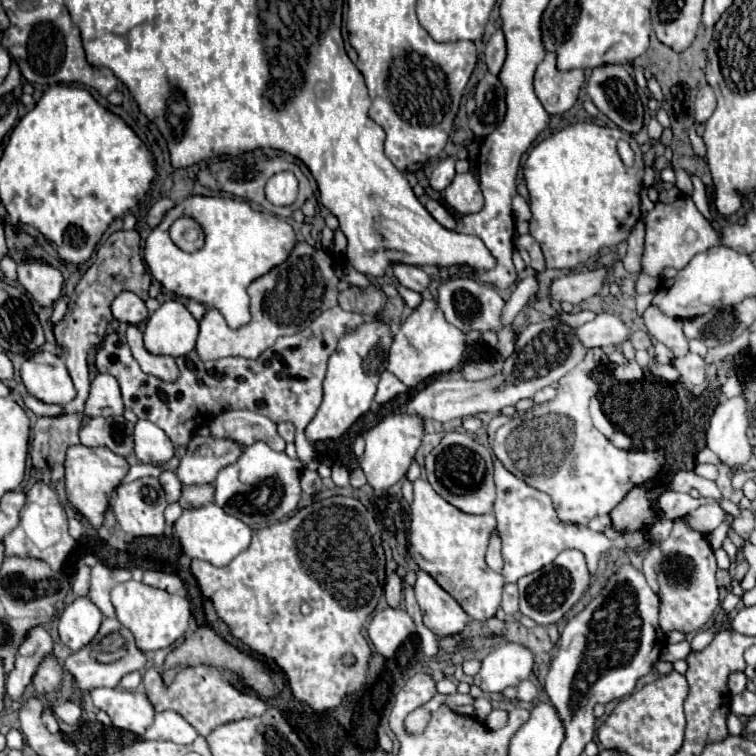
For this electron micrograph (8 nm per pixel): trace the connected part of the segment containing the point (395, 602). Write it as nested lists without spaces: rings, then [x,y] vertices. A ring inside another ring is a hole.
[[[392,574],[386,582],[386,590],[384,590],[386,602],[390,608],[400,608],[400,600],[402,600],[402,578],[398,574]]]

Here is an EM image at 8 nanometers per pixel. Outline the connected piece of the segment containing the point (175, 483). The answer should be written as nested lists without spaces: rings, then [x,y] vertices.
[[[162,472],[162,474],[160,474],[160,484],[162,484],[164,492],[166,492],[166,500],[168,500],[170,504],[172,504],[172,502],[178,502],[180,492],[182,492],[182,484],[180,484],[180,480],[176,478],[176,474],[174,474],[174,472]]]

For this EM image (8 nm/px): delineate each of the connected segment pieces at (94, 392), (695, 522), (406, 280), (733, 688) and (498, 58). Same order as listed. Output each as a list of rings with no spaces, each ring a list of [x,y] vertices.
[[[98,374],[90,384],[90,396],[84,404],[84,416],[94,418],[100,414],[120,416],[124,412],[118,382],[110,374]]]
[[[718,504],[700,506],[688,516],[684,516],[686,524],[690,524],[690,528],[694,528],[696,532],[702,532],[704,536],[708,536],[718,526],[718,518],[724,518],[724,512]]]
[[[394,264],[392,266],[394,276],[398,278],[398,282],[414,292],[424,292],[430,286],[430,278],[416,266],[406,266],[406,264]]]
[[[732,672],[730,678],[728,678],[728,688],[730,688],[730,694],[738,694],[746,688],[746,674],[744,672]]]
[[[502,28],[496,30],[486,46],[486,64],[488,64],[488,70],[492,74],[498,74],[502,70],[502,64],[506,60],[506,40],[504,40],[504,32]]]

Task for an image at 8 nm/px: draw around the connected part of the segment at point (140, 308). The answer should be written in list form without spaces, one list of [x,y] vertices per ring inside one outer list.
[[[122,292],[112,302],[112,314],[118,322],[126,322],[126,324],[134,324],[134,326],[138,326],[140,322],[144,322],[148,318],[148,310],[146,310],[144,302],[132,292]]]

